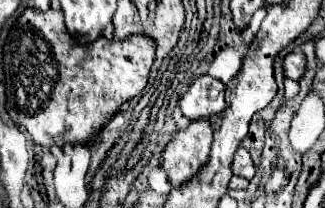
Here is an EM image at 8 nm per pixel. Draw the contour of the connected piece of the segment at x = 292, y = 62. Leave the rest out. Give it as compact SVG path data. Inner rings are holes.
M293 51L293 53L289 53L289 55L285 57L285 61L283 61L285 77L299 81L299 79L303 77L303 73L305 73L305 65L307 65L307 61L305 61L305 53L303 53L303 51Z

